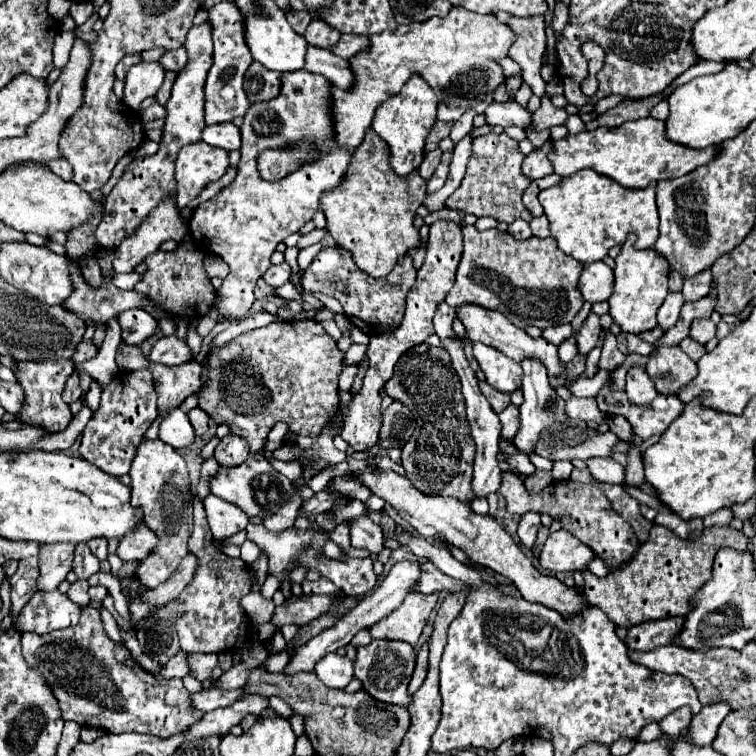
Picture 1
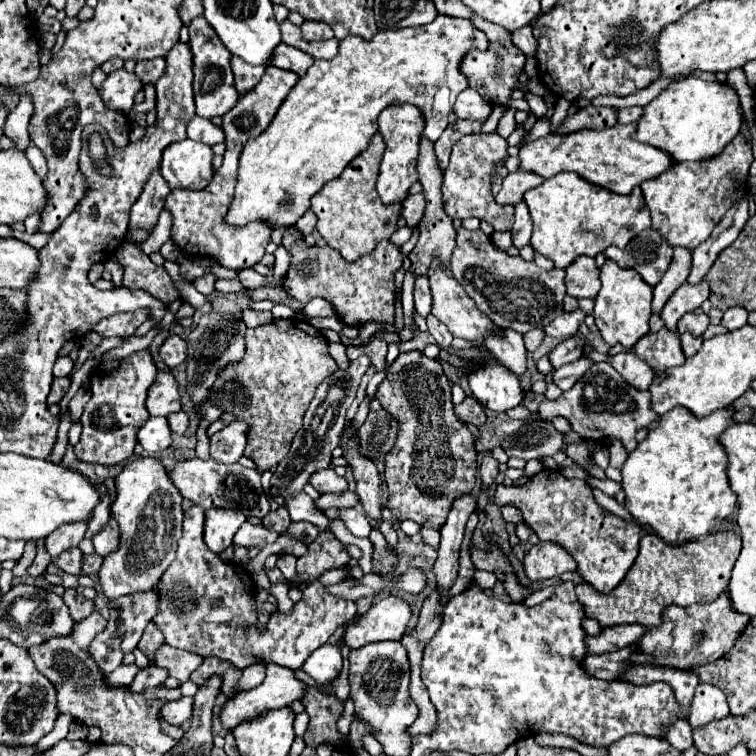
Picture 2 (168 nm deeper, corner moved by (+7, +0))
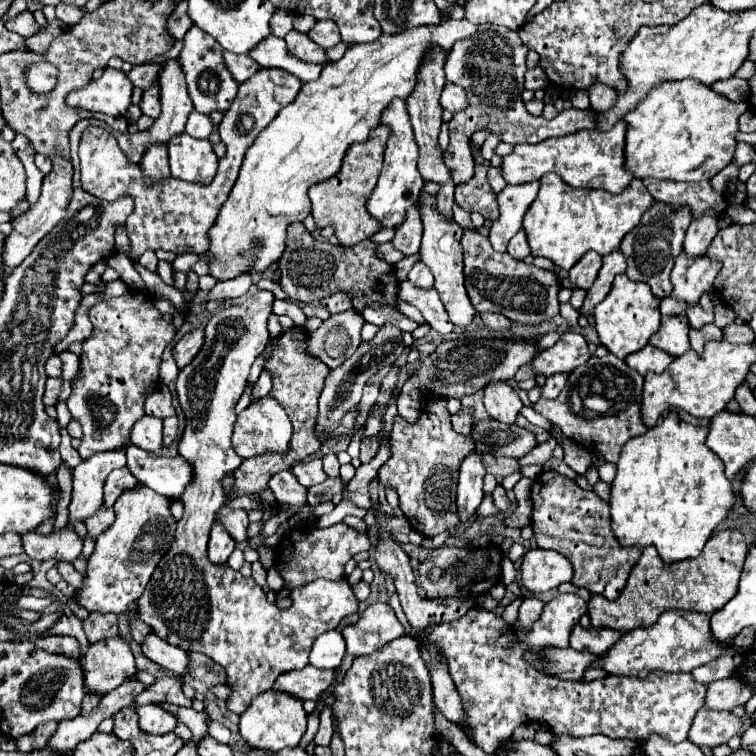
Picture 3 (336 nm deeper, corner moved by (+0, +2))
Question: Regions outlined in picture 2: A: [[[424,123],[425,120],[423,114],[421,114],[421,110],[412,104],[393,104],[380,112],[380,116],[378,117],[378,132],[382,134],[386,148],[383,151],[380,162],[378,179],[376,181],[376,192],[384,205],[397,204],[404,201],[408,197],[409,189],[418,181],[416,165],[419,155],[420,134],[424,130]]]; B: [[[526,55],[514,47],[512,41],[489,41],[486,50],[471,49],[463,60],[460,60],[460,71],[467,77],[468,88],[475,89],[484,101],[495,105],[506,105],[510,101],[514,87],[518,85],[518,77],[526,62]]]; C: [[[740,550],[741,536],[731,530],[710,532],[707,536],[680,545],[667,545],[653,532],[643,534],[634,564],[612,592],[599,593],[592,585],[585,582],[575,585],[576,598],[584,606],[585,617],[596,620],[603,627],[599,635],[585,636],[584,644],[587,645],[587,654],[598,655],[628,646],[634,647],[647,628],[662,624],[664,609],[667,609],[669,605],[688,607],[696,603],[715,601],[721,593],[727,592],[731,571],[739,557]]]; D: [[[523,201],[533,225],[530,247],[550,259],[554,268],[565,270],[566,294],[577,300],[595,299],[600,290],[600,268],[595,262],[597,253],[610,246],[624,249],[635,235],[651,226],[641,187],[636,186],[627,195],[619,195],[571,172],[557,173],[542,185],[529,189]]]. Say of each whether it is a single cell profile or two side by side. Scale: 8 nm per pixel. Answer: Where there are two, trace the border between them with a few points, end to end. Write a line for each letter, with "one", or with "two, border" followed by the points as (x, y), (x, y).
A: one
B: one
C: two, border (603, 628), (623, 623), (637, 623), (646, 628)
D: two, border (594, 257), (581, 254), (565, 270)

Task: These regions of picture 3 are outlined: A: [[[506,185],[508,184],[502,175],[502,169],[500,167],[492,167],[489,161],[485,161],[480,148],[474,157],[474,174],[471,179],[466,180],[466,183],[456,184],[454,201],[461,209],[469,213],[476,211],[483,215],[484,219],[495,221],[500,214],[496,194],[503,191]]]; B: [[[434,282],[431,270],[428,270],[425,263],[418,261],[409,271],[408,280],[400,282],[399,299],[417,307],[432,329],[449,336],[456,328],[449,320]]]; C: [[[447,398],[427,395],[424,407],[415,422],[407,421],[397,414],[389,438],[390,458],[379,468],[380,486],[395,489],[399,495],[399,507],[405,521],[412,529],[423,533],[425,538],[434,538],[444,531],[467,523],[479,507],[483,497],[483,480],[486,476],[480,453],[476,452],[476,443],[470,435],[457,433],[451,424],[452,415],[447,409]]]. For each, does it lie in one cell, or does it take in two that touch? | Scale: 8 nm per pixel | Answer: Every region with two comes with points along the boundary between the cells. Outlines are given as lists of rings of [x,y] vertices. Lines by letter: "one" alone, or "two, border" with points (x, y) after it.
A: two, border (491, 167), (487, 170), (486, 178), (488, 185), (495, 194)
B: two, border (407, 280), (420, 289), (426, 290), (434, 287)
C: two, border (476, 452), (469, 454), (458, 468), (458, 481), (455, 488), (455, 509), (459, 524)

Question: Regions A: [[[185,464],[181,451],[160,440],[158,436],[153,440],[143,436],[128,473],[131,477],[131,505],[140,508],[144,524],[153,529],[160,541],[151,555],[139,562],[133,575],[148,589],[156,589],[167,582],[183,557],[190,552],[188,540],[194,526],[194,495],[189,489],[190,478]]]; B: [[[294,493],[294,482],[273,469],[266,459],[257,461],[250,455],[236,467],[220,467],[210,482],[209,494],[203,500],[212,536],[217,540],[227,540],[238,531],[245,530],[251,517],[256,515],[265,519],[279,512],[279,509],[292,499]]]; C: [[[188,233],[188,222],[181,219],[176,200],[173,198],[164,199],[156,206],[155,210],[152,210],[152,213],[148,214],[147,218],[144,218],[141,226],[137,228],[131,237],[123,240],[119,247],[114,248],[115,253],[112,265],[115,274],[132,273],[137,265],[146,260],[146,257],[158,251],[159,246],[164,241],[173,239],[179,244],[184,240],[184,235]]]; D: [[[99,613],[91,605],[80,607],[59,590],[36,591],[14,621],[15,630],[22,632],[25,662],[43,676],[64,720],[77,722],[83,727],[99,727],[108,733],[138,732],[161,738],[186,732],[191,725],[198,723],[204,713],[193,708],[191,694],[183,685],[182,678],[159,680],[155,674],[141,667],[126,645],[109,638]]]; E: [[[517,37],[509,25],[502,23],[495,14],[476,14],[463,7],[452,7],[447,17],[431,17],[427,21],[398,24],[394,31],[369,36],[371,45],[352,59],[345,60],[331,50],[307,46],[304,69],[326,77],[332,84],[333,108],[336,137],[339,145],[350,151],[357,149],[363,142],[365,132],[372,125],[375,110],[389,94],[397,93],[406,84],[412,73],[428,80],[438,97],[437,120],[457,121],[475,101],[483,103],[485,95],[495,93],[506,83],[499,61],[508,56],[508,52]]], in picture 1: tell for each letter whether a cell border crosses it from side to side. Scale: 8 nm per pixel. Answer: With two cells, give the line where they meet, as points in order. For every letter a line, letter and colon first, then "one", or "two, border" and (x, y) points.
A: one
B: two, border (210, 492), (236, 504), (250, 517)
C: one
D: two, border (82, 608), (78, 620), (72, 626), (51, 630), (46, 633), (22, 632)
E: two, border (348, 60), (350, 68), (354, 73), (353, 86), (347, 90), (335, 86), (332, 87)

